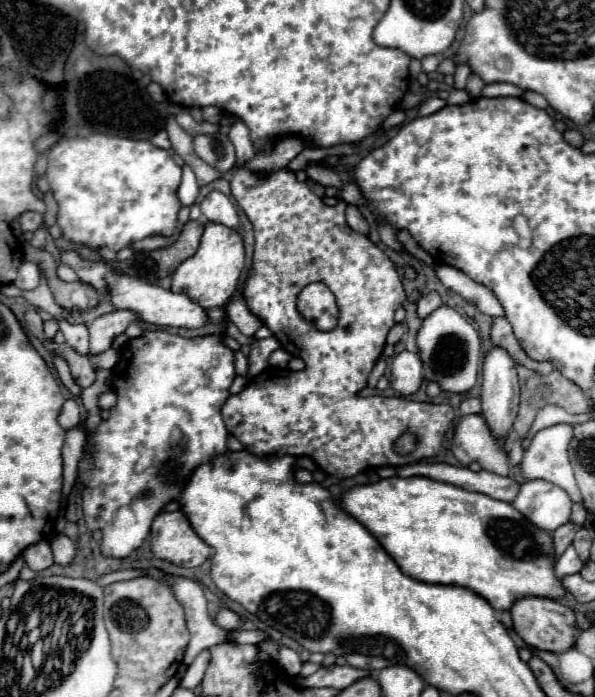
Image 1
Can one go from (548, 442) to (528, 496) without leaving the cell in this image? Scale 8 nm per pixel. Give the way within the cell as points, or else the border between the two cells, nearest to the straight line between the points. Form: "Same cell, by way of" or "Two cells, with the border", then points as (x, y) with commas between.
Two cells, with the border (527, 480), (544, 479), (562, 487), (565, 491), (569, 492), (574, 504)

